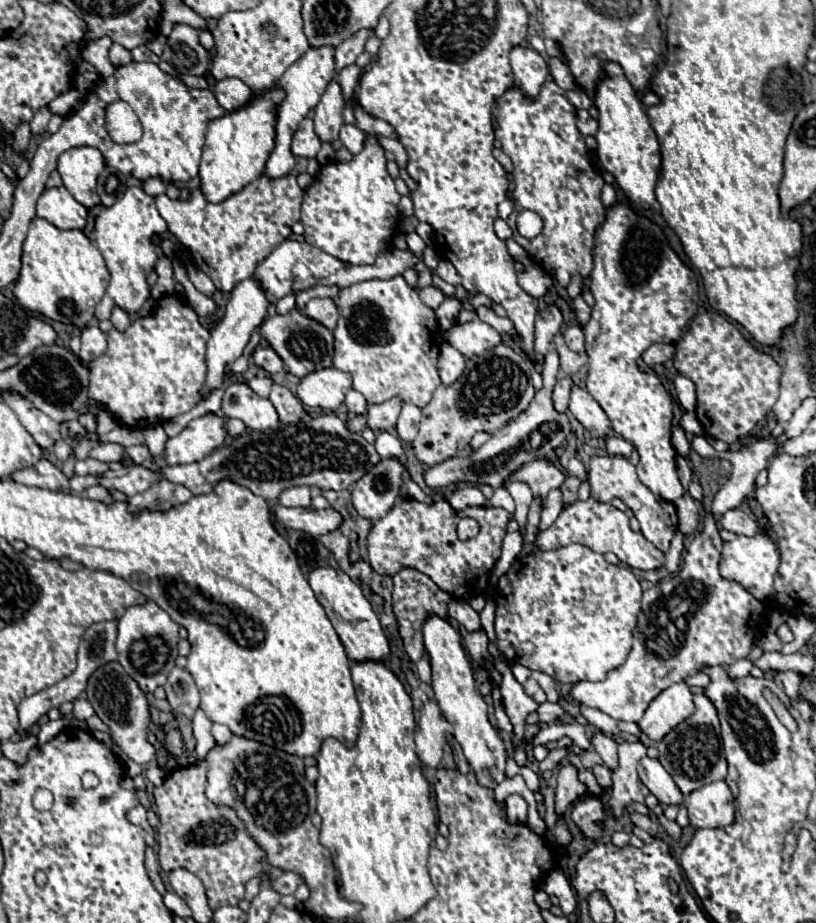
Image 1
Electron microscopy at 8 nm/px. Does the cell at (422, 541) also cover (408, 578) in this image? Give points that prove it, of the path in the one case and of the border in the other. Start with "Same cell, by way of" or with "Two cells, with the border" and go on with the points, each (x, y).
Two cells, with the border (393, 578), (401, 569), (417, 569), (417, 571), (430, 577), (441, 591), (446, 591), (454, 598)

